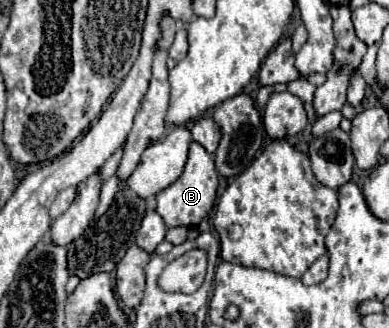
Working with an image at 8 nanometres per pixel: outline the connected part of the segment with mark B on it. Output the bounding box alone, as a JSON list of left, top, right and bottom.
[156,142,218,228]

